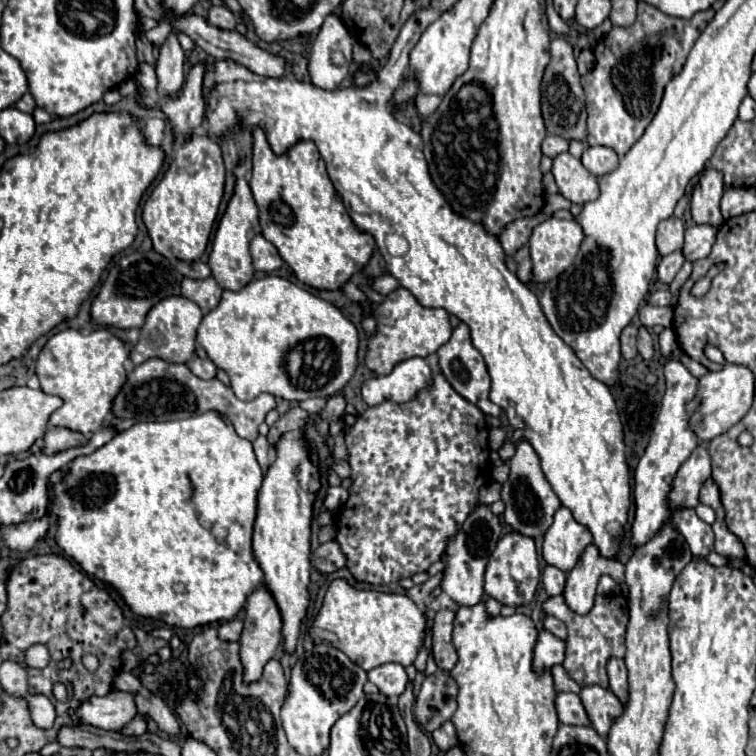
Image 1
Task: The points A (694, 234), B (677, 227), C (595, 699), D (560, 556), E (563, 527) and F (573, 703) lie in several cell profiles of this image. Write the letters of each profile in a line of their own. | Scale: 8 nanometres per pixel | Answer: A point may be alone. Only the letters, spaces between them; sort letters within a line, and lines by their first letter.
A
B
C
D E
F

